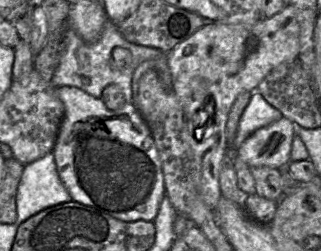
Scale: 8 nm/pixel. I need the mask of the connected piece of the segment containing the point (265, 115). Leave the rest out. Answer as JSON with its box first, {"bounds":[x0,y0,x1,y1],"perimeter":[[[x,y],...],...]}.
{"bounds":[229,91,282,155],"perimeter":[[[255,91],[240,118],[236,136],[229,144],[229,154],[234,155],[234,146],[240,146],[257,129],[268,126],[282,117],[279,110],[272,107],[260,93]]]}

